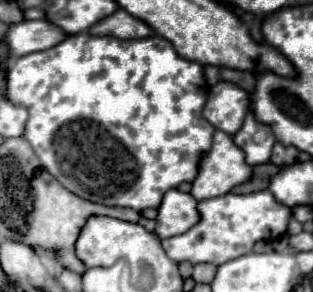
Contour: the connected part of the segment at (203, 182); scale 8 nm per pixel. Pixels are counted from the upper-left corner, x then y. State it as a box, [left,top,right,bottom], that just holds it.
[192,132,252,200]

